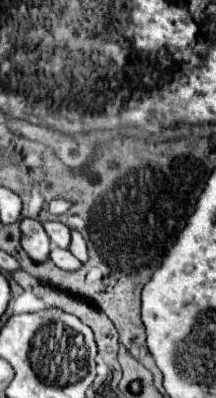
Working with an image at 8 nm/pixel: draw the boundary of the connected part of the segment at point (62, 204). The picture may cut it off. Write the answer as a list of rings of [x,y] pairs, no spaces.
[[[54,197],[48,205],[50,205],[50,213],[62,215],[62,213],[66,213],[66,211],[72,207],[72,201],[68,201],[68,199],[64,199],[64,197]]]

